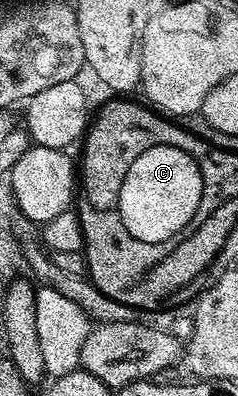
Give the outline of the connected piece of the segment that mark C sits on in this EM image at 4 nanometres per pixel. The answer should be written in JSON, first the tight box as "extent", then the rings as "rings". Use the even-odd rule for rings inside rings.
{"extent":[119,147,202,243],"rings":[[[149,147],[137,159],[133,159],[133,167],[129,167],[129,175],[125,175],[125,183],[121,183],[119,205],[121,219],[125,227],[130,227],[131,233],[145,243],[157,243],[162,237],[168,237],[173,231],[179,231],[185,223],[193,219],[197,211],[197,203],[201,200],[202,177],[198,165],[185,151],[177,147]]]}

